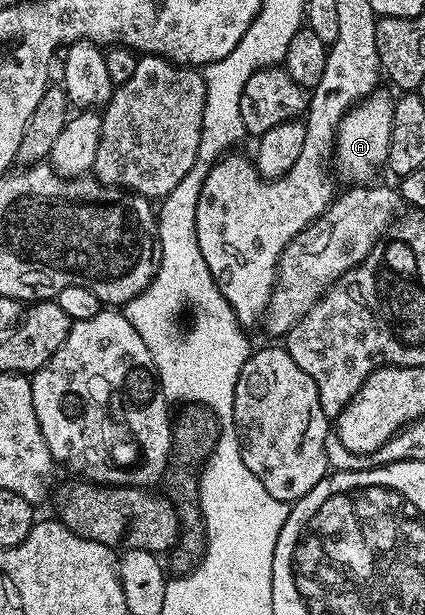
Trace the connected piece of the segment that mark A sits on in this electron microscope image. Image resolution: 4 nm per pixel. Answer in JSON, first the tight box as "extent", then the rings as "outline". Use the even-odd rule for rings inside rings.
{"extent":[333,91,395,186],"outline":[[[383,91],[371,92],[343,115],[343,121],[339,124],[335,135],[335,151],[333,153],[333,168],[340,181],[342,181],[341,179],[351,180],[347,182],[355,186],[362,185],[372,179],[370,176],[379,167],[382,169],[386,165],[389,142],[393,134],[395,100],[389,93]]]}

